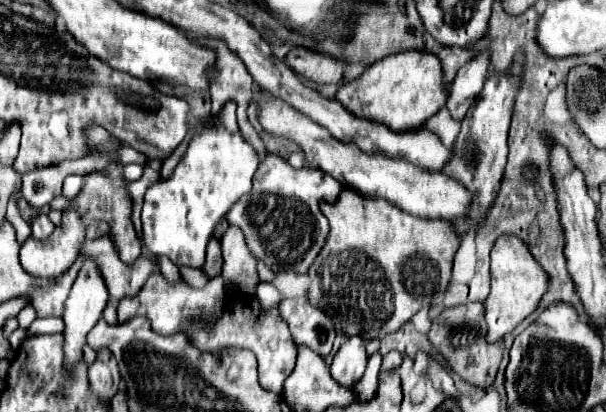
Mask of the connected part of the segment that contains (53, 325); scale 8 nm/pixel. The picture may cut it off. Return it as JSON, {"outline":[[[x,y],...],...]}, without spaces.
{"outline":[[[47,317],[47,319],[35,319],[33,325],[29,325],[27,333],[29,335],[37,335],[37,333],[61,333],[63,331],[63,323],[61,319],[53,319],[53,317]]]}

